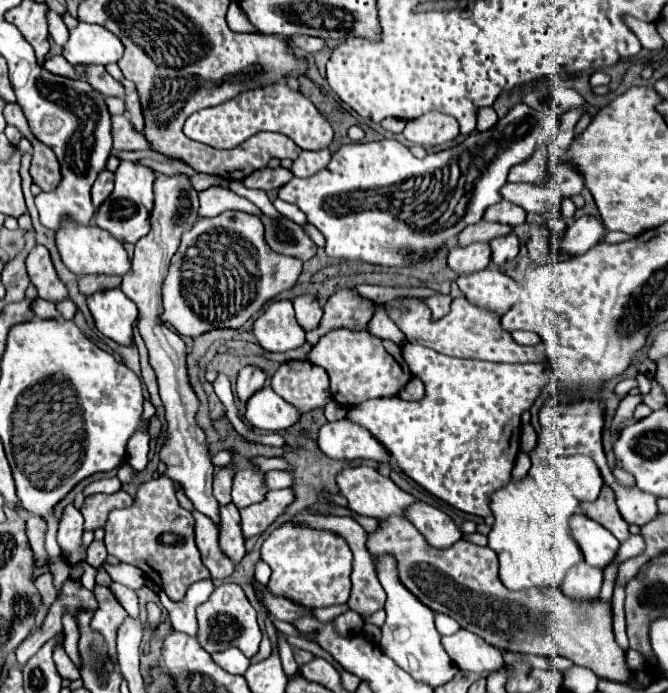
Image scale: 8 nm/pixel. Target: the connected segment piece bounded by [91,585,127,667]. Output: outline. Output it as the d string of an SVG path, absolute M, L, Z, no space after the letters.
M95 585L93 593L95 593L95 599L97 599L99 607L95 609L95 615L93 615L93 621L91 621L91 629L105 639L109 657L111 657L111 661L113 661L115 667L117 667L115 633L117 633L121 621L125 621L127 611L121 607L121 603L115 599L115 595L111 593L109 587L105 587L105 585Z

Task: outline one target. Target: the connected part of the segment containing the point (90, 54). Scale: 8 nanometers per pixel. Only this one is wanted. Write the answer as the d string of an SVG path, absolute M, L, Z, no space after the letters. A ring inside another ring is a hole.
M79 23L69 31L69 35L85 35L85 63L117 63L125 51L121 39L101 25Z

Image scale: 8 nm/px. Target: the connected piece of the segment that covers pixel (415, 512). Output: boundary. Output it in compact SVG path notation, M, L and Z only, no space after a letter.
M421 501L413 503L405 511L405 517L425 535L427 543L437 549L451 547L463 537L463 533L459 531L459 527L453 523L453 519L447 513L427 503L421 503Z

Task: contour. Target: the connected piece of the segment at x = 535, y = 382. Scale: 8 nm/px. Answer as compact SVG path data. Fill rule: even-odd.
M405 343L403 357L411 373L425 383L425 397L421 401L403 401L396 397L369 399L349 407L345 419L365 427L377 437L377 441L391 451L395 463L435 497L471 515L491 515L491 495L511 481L511 469L519 453L521 413L527 411L541 389L553 381L553 371L541 363L509 365L481 359L455 359L417 343Z

